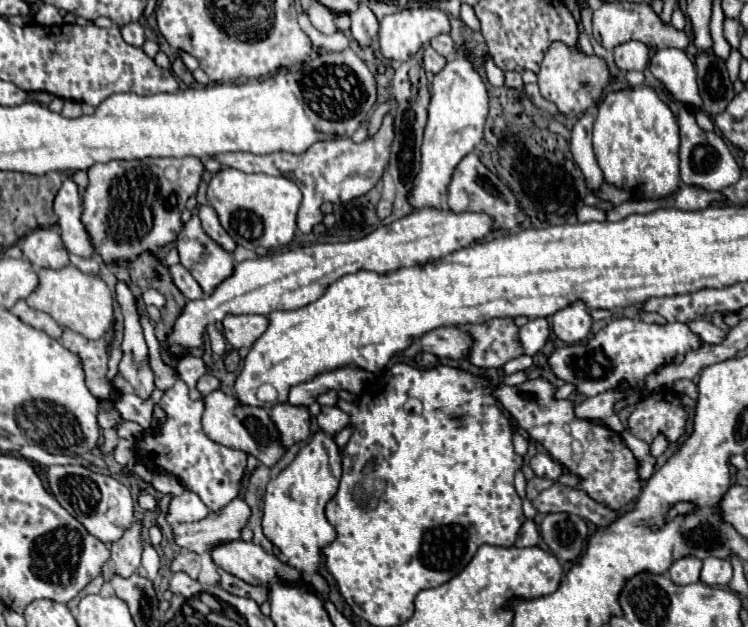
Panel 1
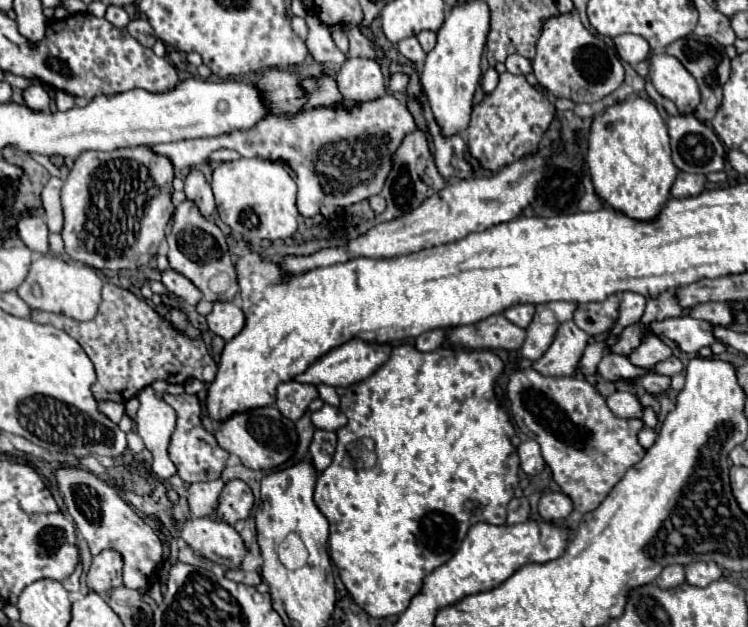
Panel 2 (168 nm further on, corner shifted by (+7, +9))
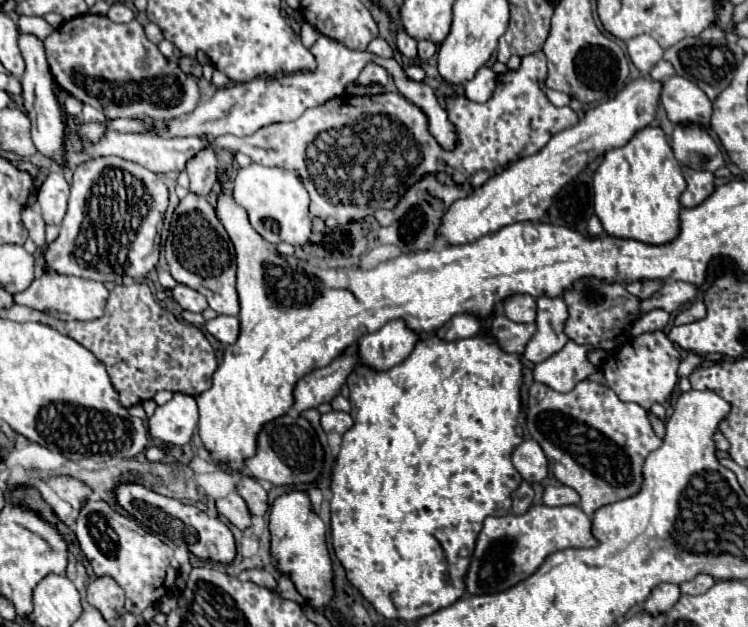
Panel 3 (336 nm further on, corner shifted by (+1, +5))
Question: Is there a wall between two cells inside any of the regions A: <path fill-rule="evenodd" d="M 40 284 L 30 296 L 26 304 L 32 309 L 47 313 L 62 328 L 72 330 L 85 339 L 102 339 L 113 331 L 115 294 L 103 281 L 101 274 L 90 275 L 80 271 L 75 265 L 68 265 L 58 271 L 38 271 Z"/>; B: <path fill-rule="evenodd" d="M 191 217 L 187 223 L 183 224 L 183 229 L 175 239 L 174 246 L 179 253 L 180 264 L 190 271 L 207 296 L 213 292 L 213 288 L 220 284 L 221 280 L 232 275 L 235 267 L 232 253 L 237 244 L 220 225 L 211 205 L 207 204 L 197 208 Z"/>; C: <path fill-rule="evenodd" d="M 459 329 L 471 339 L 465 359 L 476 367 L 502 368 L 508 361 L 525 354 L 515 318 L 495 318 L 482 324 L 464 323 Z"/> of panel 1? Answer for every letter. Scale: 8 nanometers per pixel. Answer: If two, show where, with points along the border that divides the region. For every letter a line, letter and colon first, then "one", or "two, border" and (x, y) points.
A: one
B: two, border (196, 211), (201, 228), (216, 243), (231, 254)
C: one

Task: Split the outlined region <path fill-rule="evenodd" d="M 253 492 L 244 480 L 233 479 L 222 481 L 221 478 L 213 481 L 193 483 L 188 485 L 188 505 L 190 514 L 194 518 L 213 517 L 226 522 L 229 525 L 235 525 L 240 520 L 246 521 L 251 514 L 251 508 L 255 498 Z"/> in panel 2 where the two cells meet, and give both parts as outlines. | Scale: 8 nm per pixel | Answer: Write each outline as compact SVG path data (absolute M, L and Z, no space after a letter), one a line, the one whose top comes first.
M221 478L188 485L188 505L194 518L212 517L219 506L225 482Z
M240 479L226 481L224 487L217 511L212 517L229 525L235 525L240 520L246 521L255 502L251 488Z

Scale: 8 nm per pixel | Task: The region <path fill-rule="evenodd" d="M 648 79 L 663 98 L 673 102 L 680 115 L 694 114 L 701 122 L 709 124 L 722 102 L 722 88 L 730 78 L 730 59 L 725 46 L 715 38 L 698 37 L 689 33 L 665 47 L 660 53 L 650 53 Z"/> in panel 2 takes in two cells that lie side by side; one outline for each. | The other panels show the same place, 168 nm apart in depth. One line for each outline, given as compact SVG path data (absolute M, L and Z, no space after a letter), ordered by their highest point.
M689 33L688 36L671 42L669 46L665 47L664 52L677 58L677 61L681 62L681 65L695 78L701 94L701 101L695 109L694 116L701 122L709 124L718 112L719 105L721 105L723 85L730 78L730 59L725 53L725 46L717 42L715 38L698 37L697 34Z
M664 51L657 54L650 53L649 59L650 69L647 78L653 83L657 92L663 98L667 98L667 100L673 102L677 110L679 110L680 115L694 114L695 109L697 109L701 101L701 94L695 78L681 65L681 62L677 61L677 58L669 56Z

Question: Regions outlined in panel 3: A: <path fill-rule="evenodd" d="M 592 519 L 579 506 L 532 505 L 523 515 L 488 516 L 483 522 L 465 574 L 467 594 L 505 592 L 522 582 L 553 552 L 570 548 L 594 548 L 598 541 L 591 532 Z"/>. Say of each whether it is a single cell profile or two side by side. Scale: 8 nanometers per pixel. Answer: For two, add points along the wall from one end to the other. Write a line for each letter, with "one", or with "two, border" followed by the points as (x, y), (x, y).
A: one

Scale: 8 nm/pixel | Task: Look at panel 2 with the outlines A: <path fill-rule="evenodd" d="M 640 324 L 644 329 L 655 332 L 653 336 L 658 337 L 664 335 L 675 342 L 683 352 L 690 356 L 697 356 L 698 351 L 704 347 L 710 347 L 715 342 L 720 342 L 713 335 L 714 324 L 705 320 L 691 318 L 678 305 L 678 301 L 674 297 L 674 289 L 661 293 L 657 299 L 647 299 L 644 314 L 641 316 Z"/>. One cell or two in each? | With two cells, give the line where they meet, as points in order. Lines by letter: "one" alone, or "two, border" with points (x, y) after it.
A: two, border (685, 313), (662, 320), (655, 320), (648, 328)

